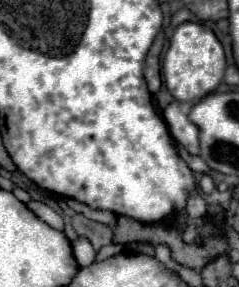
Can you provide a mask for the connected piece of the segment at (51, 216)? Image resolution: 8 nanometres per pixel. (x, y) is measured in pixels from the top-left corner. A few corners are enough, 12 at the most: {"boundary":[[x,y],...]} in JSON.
{"boundary":[[31,200],[29,206],[43,222],[63,230],[63,218],[53,208]]}

